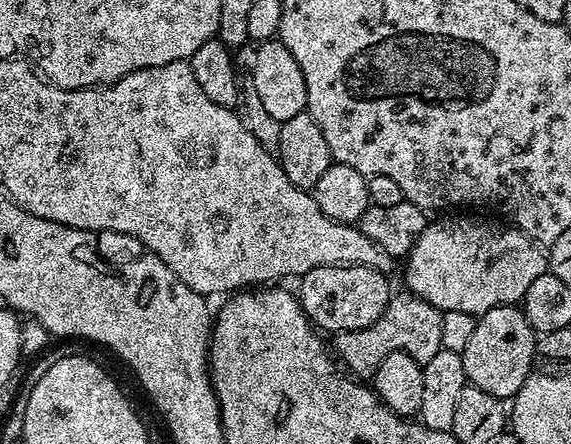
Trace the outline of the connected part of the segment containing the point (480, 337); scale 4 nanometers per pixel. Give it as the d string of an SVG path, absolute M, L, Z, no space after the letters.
M520 305L496 306L477 318L475 332L467 348L463 348L461 359L468 385L483 388L491 396L512 400L523 388L523 384L534 373L533 357L538 335L534 334Z

